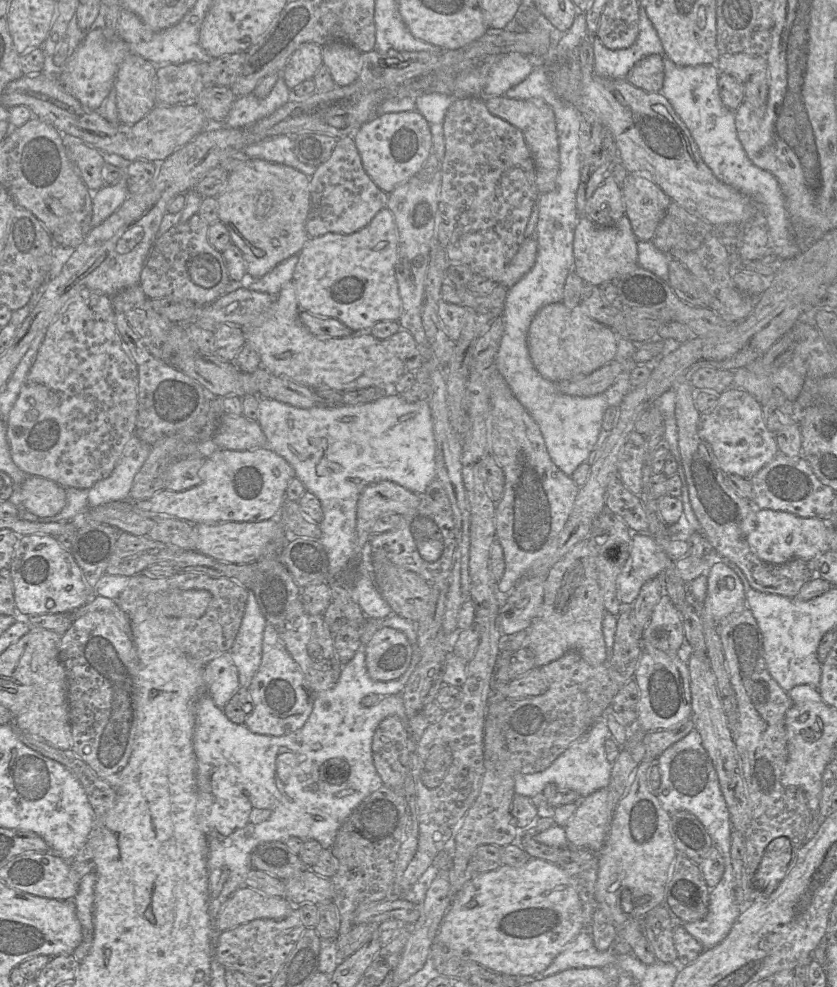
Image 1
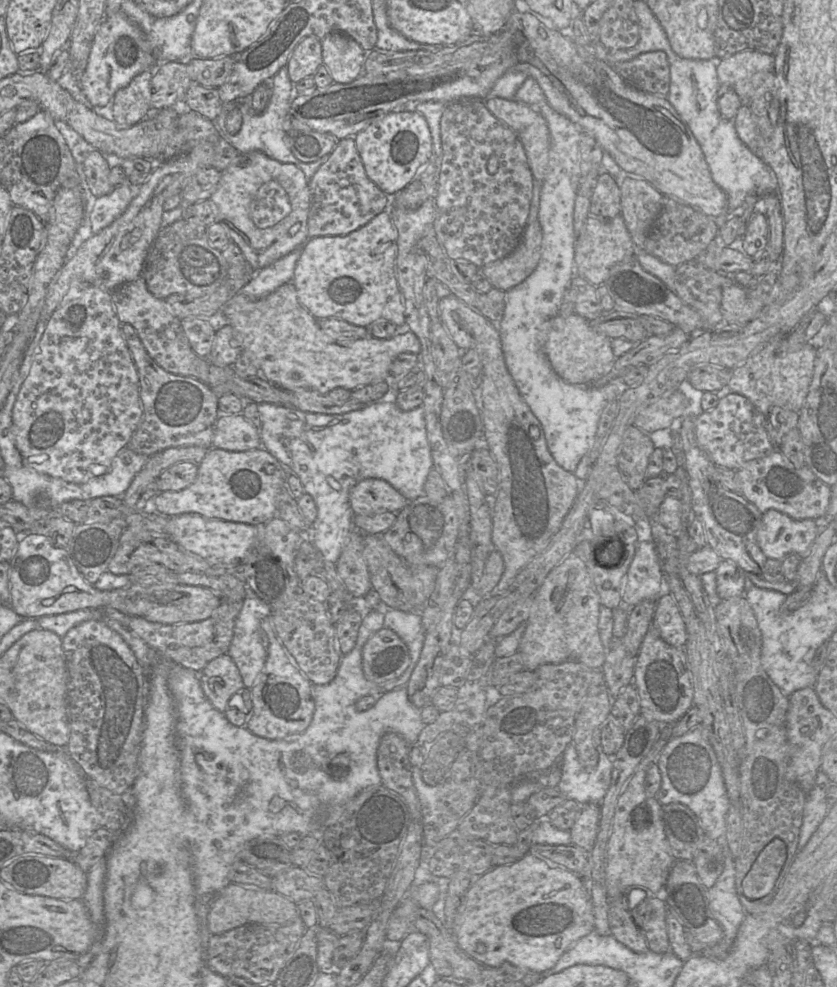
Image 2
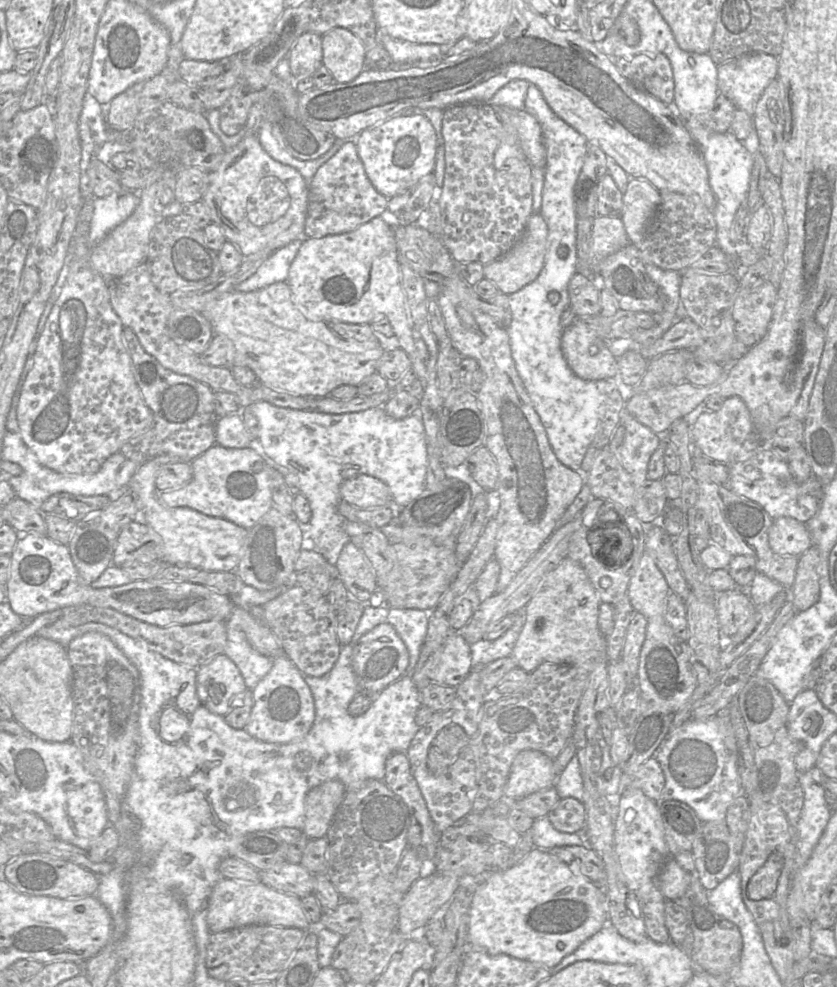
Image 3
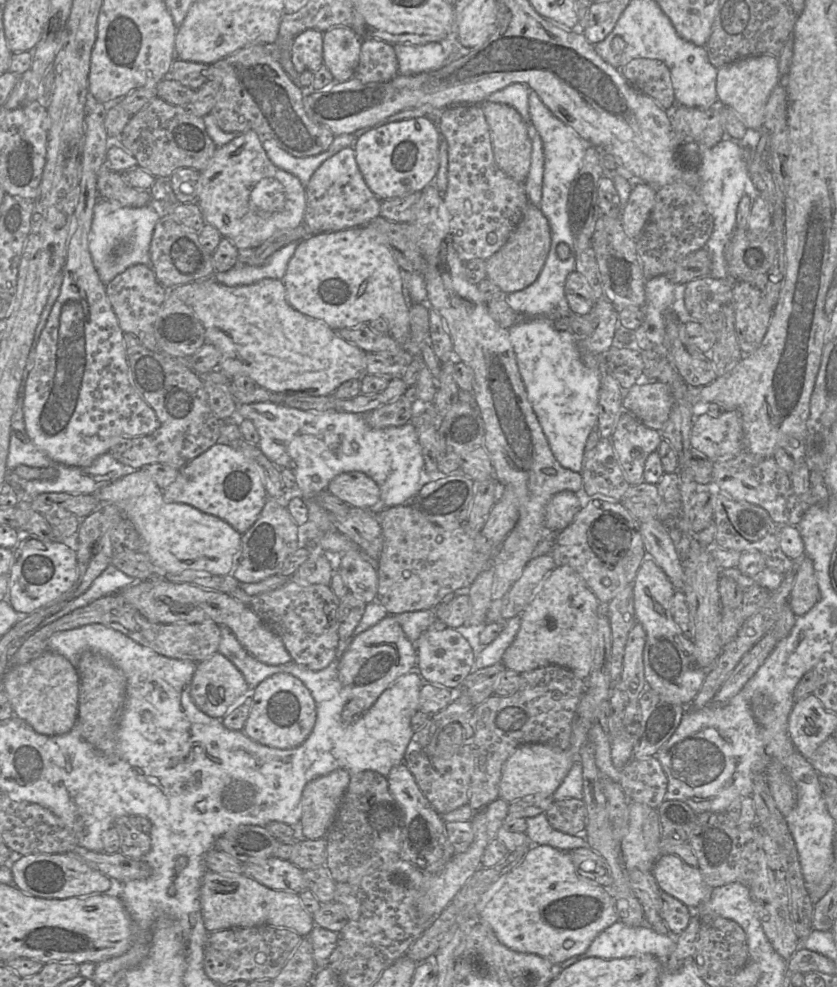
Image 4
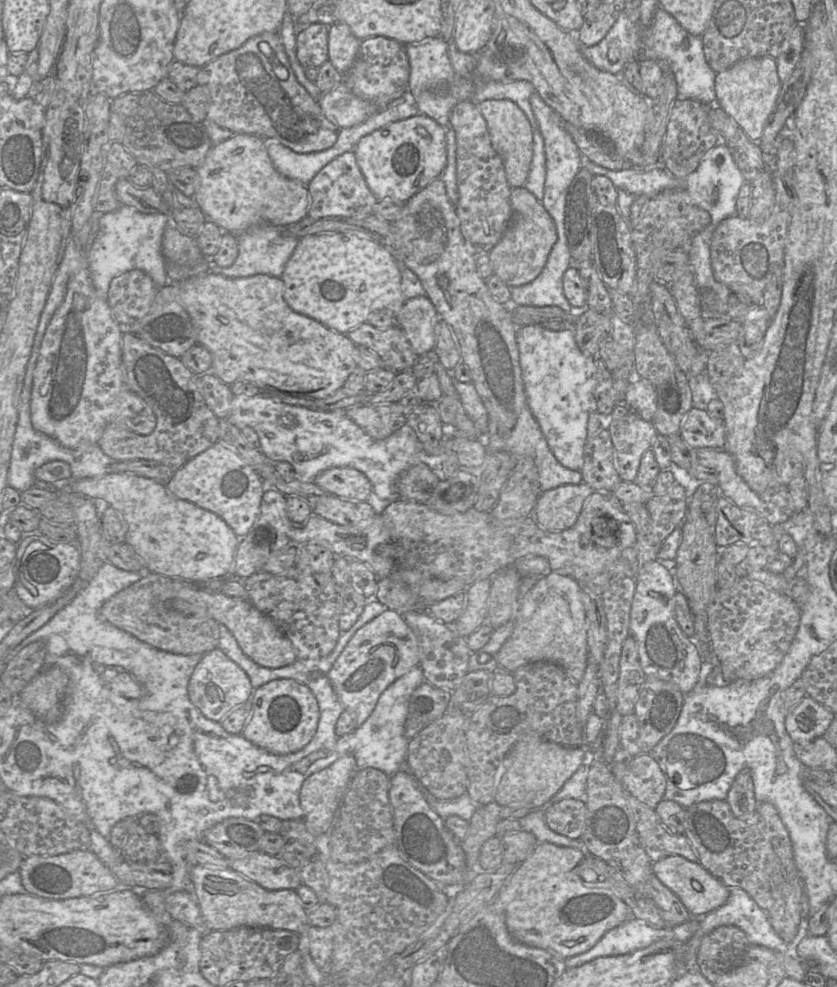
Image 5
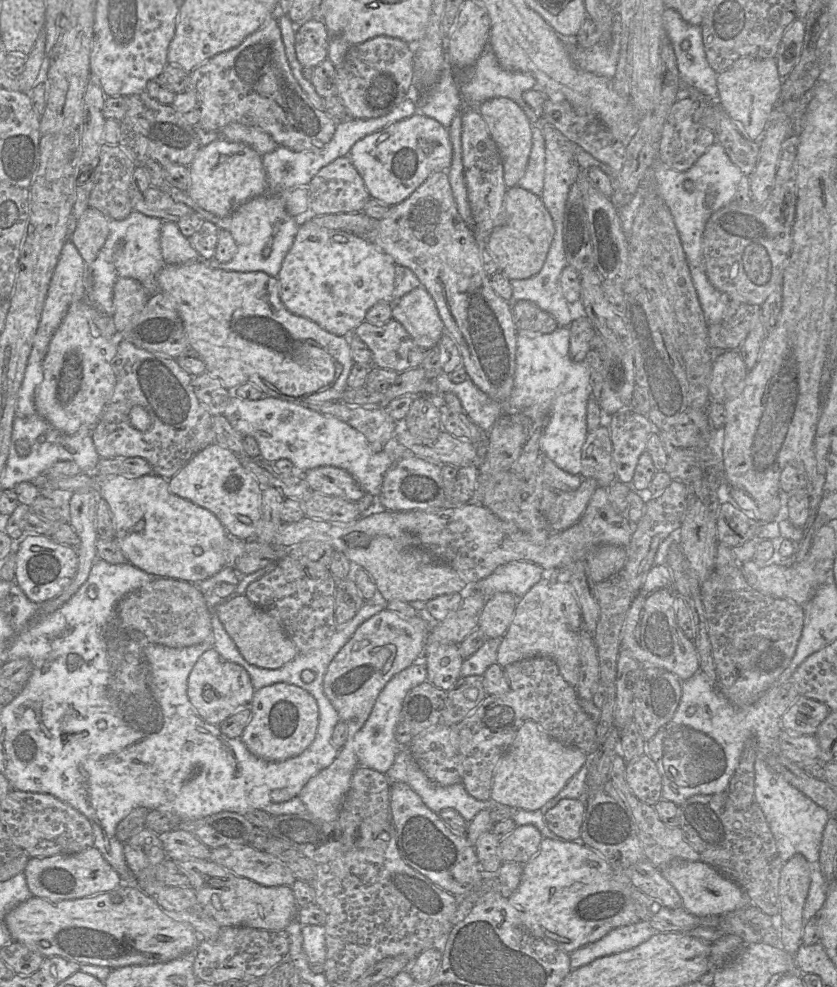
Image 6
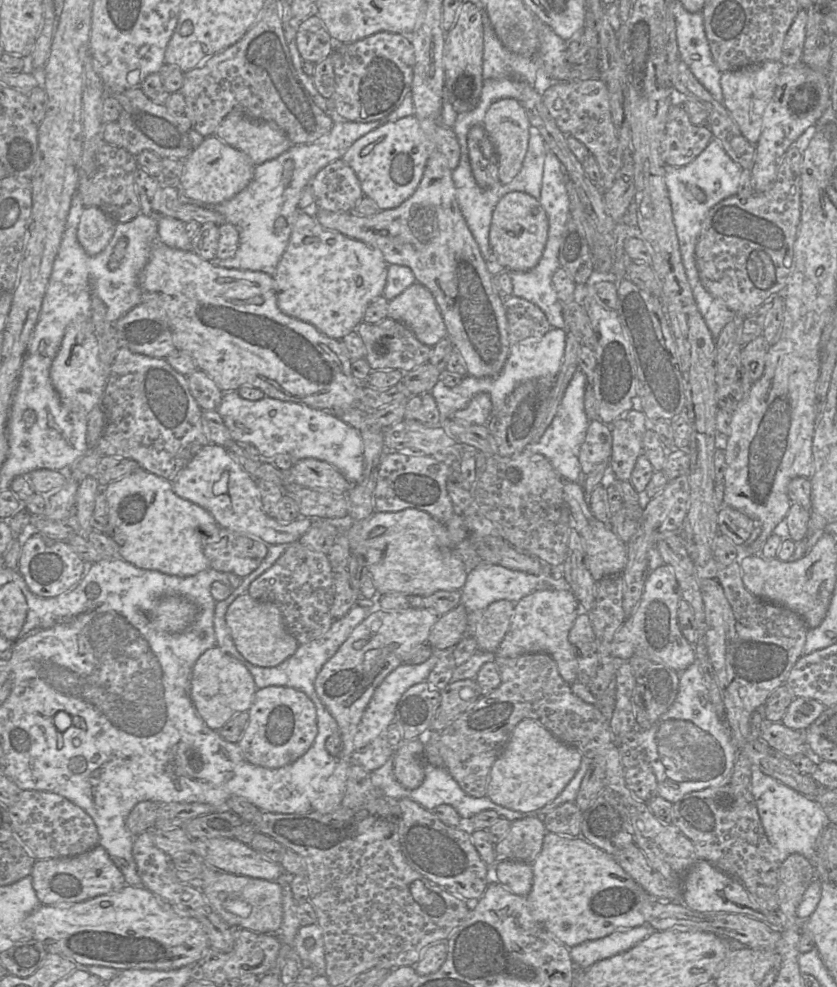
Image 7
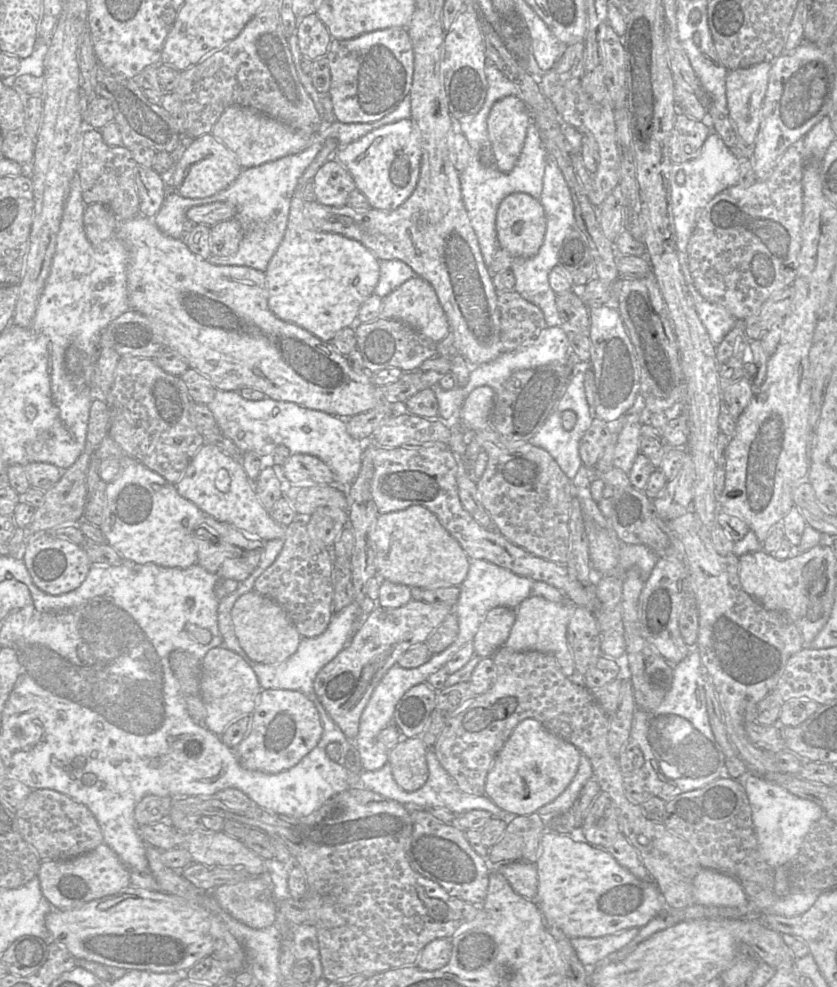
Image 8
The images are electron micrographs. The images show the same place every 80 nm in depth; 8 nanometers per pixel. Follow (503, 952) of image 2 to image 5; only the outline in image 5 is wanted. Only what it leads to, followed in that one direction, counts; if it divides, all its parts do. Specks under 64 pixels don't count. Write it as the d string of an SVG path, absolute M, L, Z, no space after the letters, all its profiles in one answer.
M542 842L516 867L496 897L503 908L508 931L514 939L567 959L586 952L607 931L631 917L628 906L612 890L585 884L579 870L579 864L584 859L585 853L581 850Z

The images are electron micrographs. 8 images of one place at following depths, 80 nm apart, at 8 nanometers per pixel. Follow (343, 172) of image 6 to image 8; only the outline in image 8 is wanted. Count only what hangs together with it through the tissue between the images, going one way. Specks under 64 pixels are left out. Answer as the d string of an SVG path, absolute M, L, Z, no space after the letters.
M336 160L324 164L314 176L313 182L315 200L327 206L347 205L349 195L356 189L351 174Z

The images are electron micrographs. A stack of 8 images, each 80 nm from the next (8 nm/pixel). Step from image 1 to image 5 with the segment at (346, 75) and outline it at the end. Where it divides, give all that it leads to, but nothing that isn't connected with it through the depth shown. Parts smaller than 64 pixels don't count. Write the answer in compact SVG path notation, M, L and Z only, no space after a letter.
M337 22L331 25L328 29L327 61L344 76L356 59L360 42L346 24Z

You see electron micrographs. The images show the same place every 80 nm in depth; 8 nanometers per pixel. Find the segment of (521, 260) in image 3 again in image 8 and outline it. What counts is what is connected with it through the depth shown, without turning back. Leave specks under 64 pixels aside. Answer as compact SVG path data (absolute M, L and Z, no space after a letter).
M516 192L506 196L500 203L496 216L496 233L499 249L508 251L513 257L529 258L541 247L546 232L546 216L540 202L529 194Z

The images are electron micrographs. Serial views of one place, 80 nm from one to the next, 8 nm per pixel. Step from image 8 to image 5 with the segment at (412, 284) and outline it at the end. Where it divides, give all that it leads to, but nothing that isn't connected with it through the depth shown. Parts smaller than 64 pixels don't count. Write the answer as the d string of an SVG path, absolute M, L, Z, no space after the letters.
M426 295L406 299L394 318L418 356L434 349L435 326L440 318Z

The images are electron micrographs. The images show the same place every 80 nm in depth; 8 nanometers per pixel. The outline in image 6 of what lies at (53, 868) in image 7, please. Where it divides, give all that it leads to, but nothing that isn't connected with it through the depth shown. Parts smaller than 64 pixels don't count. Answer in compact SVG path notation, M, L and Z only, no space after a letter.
M95 847L77 854L30 858L23 873L32 895L49 901L72 900L110 892L119 888L122 881L119 873Z

